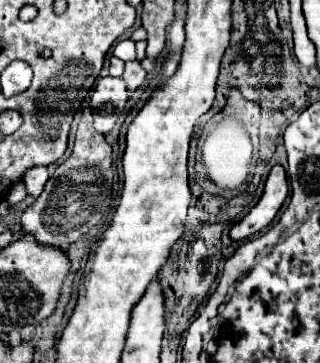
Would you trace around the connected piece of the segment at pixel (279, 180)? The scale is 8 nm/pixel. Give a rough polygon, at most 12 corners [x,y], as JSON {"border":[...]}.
{"border":[[275,165],[261,199],[231,227],[233,241],[265,229],[281,209],[287,189],[285,169]]}

